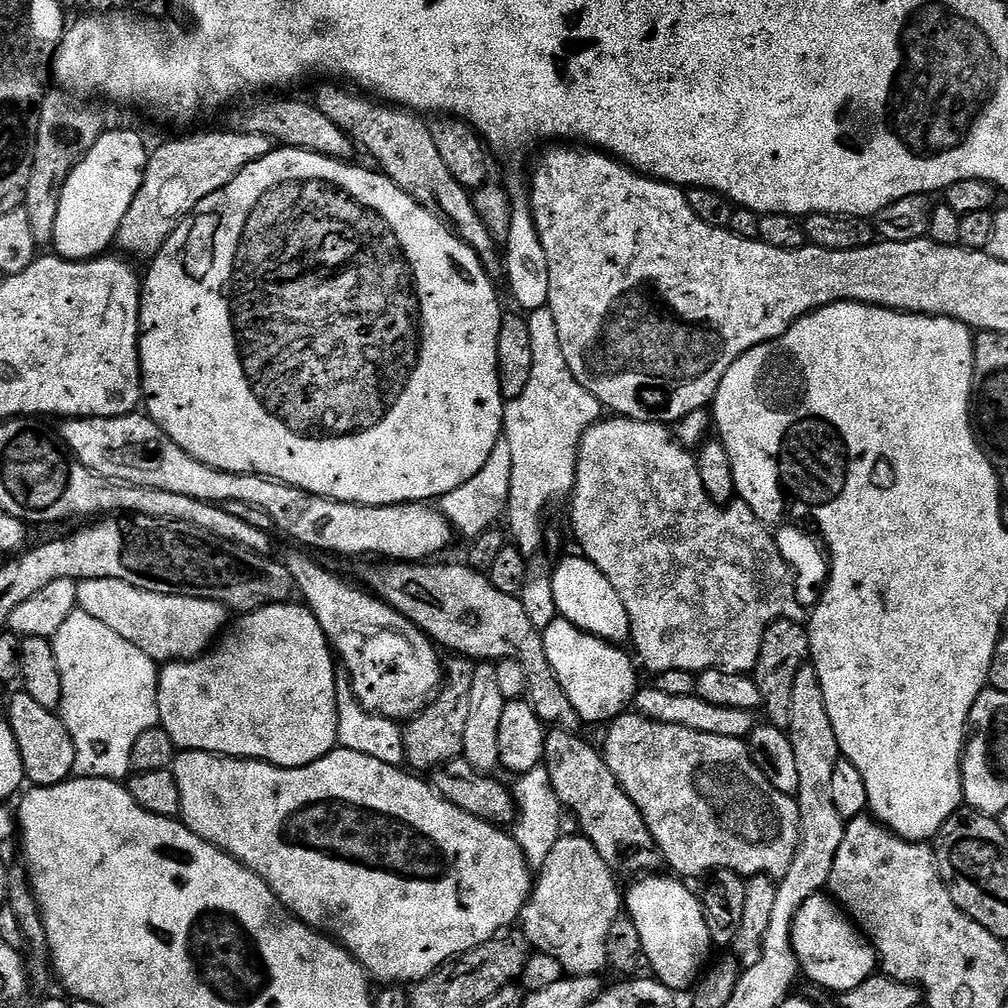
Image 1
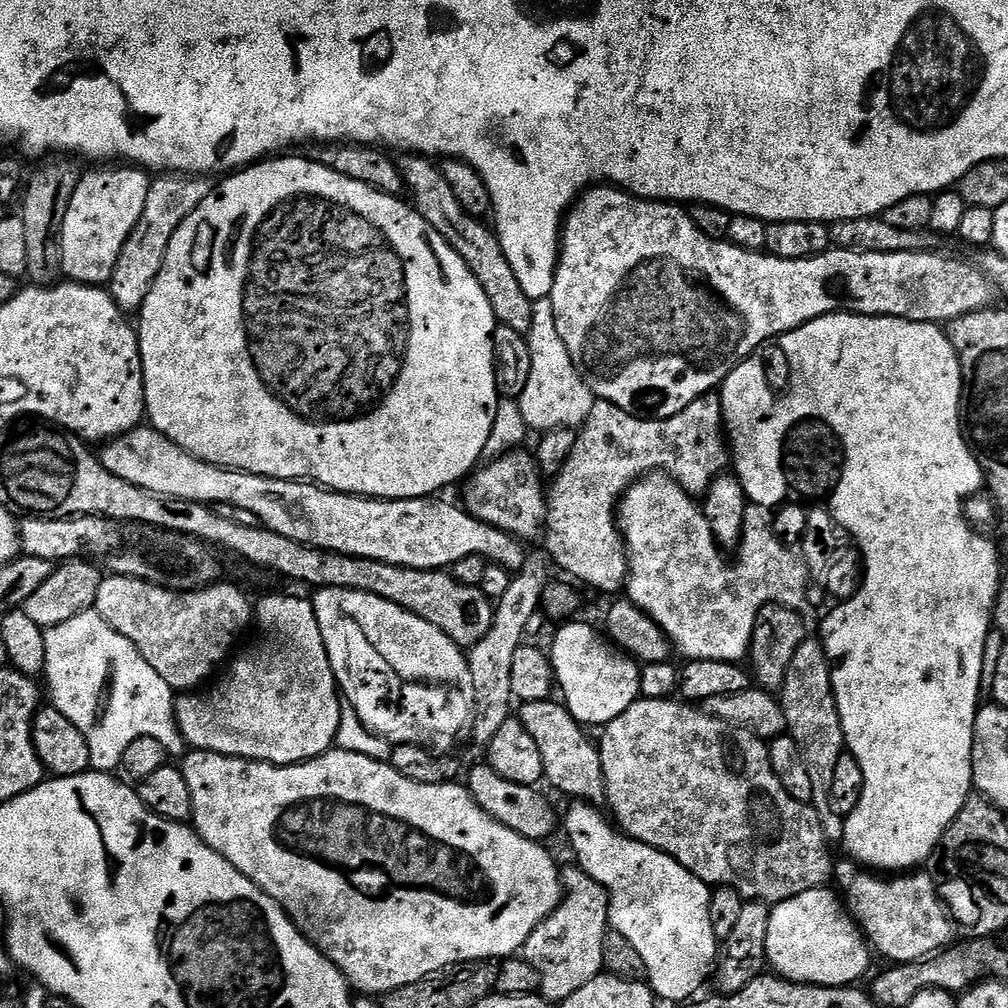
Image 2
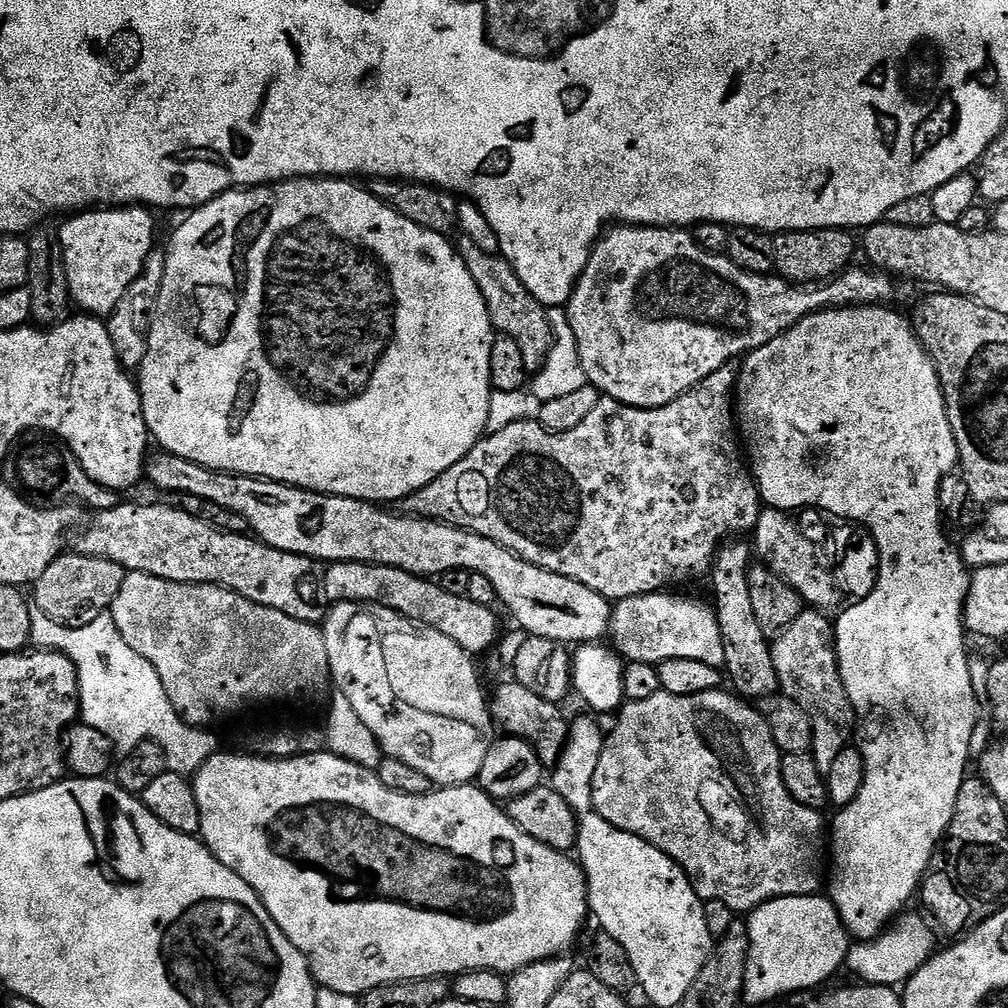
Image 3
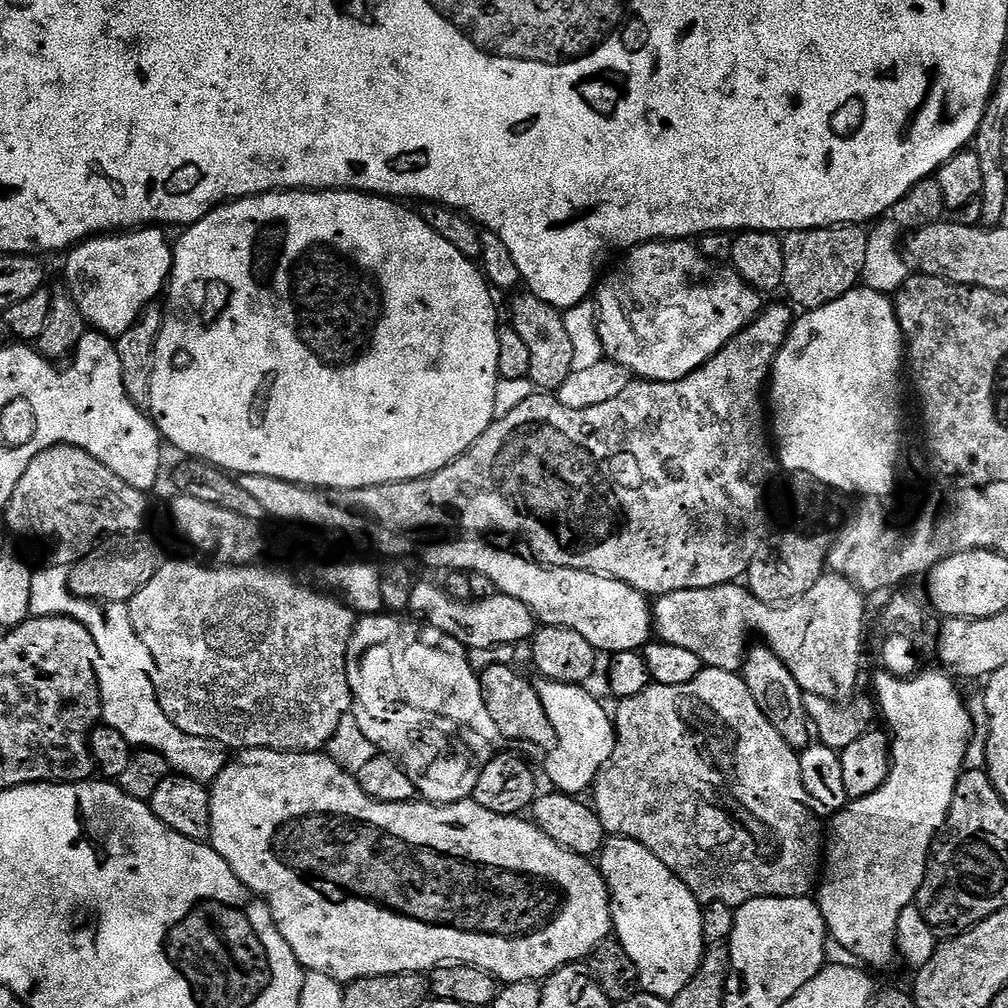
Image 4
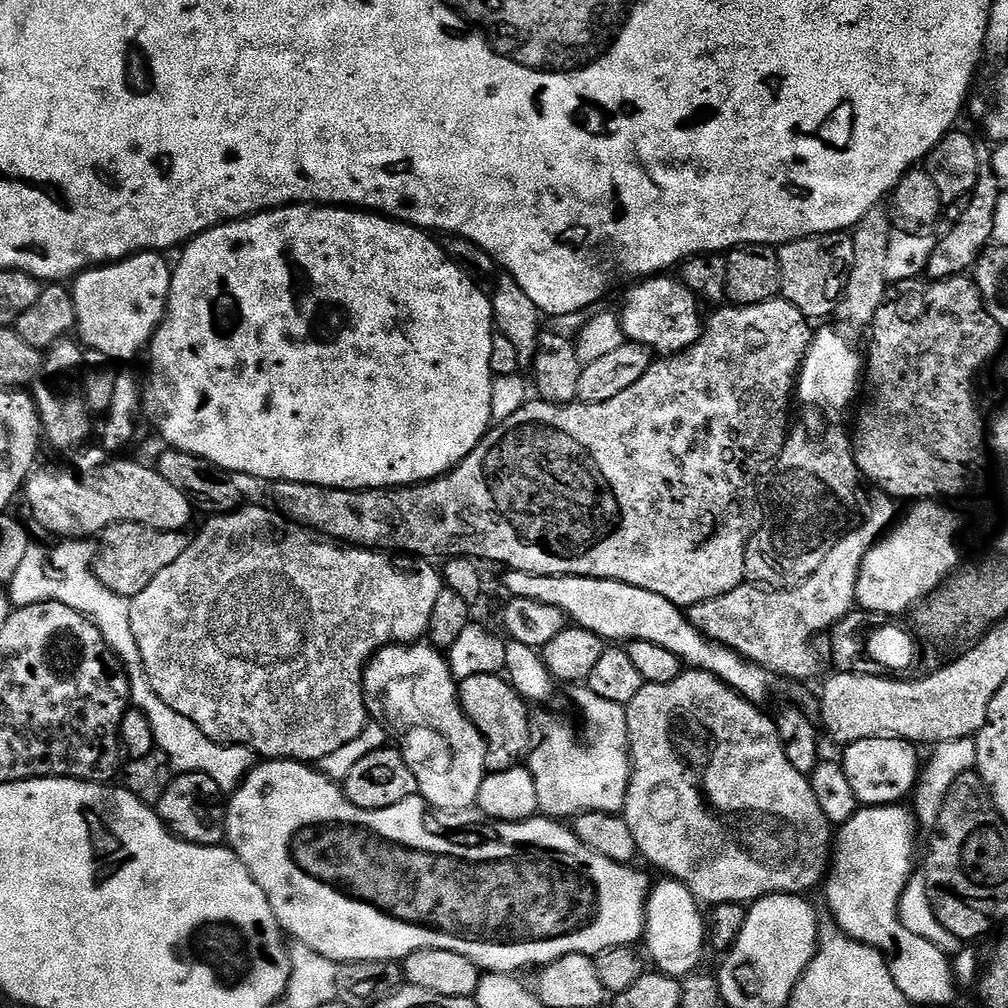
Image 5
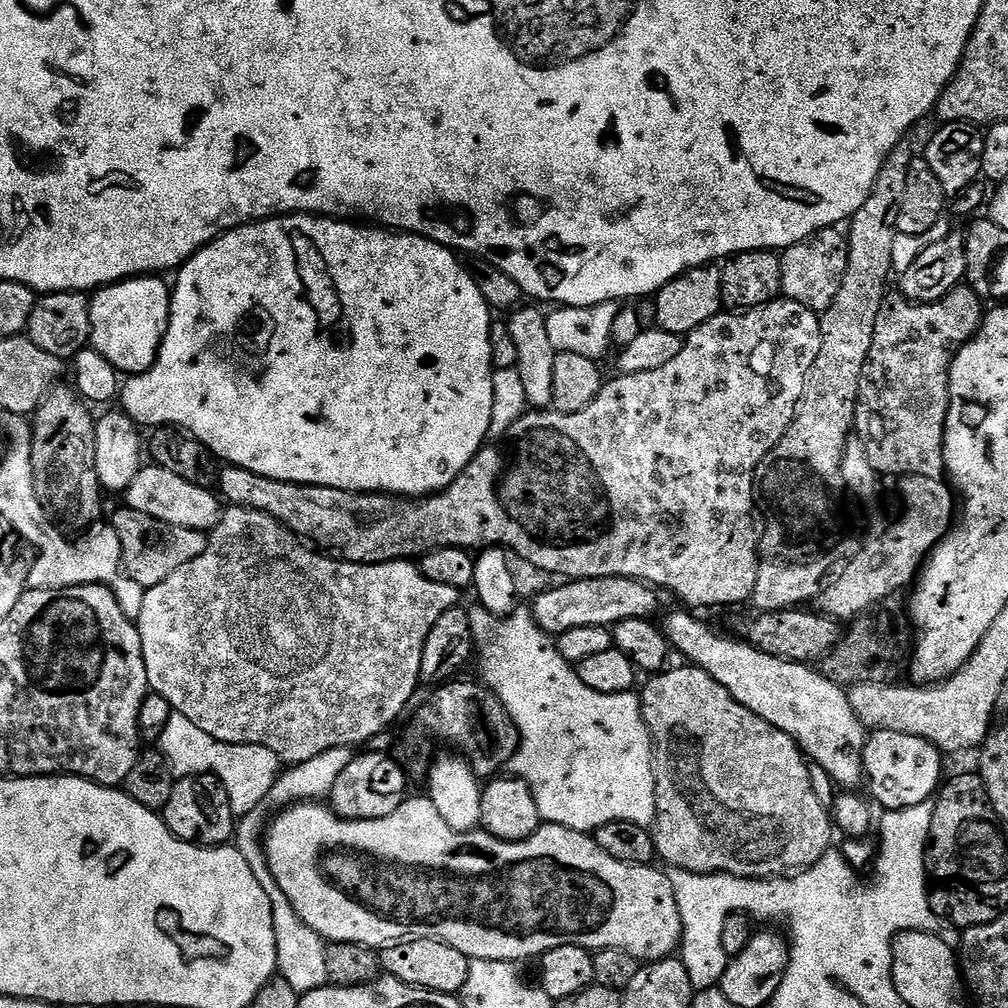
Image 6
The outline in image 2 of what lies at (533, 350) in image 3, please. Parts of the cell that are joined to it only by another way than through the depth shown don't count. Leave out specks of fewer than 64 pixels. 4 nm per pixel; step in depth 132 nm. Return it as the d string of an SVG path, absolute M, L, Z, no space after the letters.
M404 154L399 157L398 165L407 195L412 195L412 207L418 214L422 214L422 218L426 218L426 222L430 222L430 226L434 226L434 230L438 230L438 234L442 234L442 238L446 238L446 242L460 255L462 262L466 262L470 274L478 278L478 286L482 286L482 294L490 298L490 306L497 321L510 330L528 333L532 299L528 297L526 290L522 290L510 262L506 262L506 254L495 231L489 225L487 228L483 219L471 216L462 208L441 169L431 159Z

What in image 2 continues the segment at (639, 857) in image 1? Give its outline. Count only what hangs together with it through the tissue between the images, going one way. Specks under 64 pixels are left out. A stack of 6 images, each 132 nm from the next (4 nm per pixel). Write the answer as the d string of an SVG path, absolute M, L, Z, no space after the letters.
M549 698L542 702L521 703L518 708L518 718L530 738L538 746L542 754L544 780L552 783L564 796L572 796L573 801L587 802L597 806L605 803L604 775L600 761L600 749L595 743L588 741L588 736L582 725L568 713L563 703Z

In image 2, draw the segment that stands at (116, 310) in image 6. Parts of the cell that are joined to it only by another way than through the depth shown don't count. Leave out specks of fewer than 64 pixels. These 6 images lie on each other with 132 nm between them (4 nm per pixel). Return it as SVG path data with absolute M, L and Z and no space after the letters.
M96 166L93 172L85 171L74 190L74 198L70 198L70 206L66 206L66 218L60 231L60 270L73 284L91 284L104 286L109 283L118 264L119 254L126 244L135 224L142 218L142 210L146 204L146 196L150 176L139 166Z

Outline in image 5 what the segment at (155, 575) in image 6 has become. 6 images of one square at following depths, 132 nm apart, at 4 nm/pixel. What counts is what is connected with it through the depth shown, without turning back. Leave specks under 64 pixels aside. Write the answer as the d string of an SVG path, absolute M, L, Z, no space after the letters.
M111 524L99 533L99 540L100 548L98 544L94 552L96 577L102 582L102 586L129 598L146 590L146 586L154 582L154 574L166 570L170 562L182 558L190 543L184 532L160 532L145 524Z

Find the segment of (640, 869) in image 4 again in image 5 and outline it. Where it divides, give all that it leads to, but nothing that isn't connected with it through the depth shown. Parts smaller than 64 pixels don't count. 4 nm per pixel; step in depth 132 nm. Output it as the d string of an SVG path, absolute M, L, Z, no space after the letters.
M664 878L661 879L661 884L655 887L653 887L651 889L650 892L650 907L648 910L648 922L647 924L644 925L644 934L642 937L643 943L648 943L648 952L647 955L650 957L651 960L651 956L652 955L652 960L655 965L655 967L657 969L659 969L659 971L663 972L665 976L675 976L677 978L687 978L689 976L692 975L693 972L697 971L697 969L699 969L701 967L700 964L700 959L703 958L704 956L704 948L706 949L706 916L705 913L700 913L700 911L702 911L701 905L698 903L696 897L692 896L690 894L690 890L688 889L688 887L684 884L680 884L679 882L677 882L677 880L671 879L671 878Z

